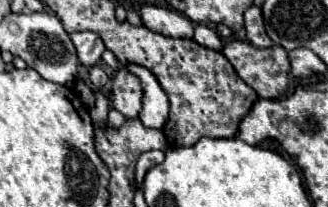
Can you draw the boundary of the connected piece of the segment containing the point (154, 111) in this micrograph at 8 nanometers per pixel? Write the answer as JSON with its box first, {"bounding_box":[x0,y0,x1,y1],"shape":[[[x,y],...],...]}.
{"bounding_box":[125,65,169,129],"shape":[[[127,65],[125,67],[131,75],[137,75],[143,87],[143,107],[139,113],[139,119],[149,129],[163,129],[165,119],[169,117],[169,99],[165,91],[161,91],[159,81],[155,75],[141,67],[141,65]]]}

